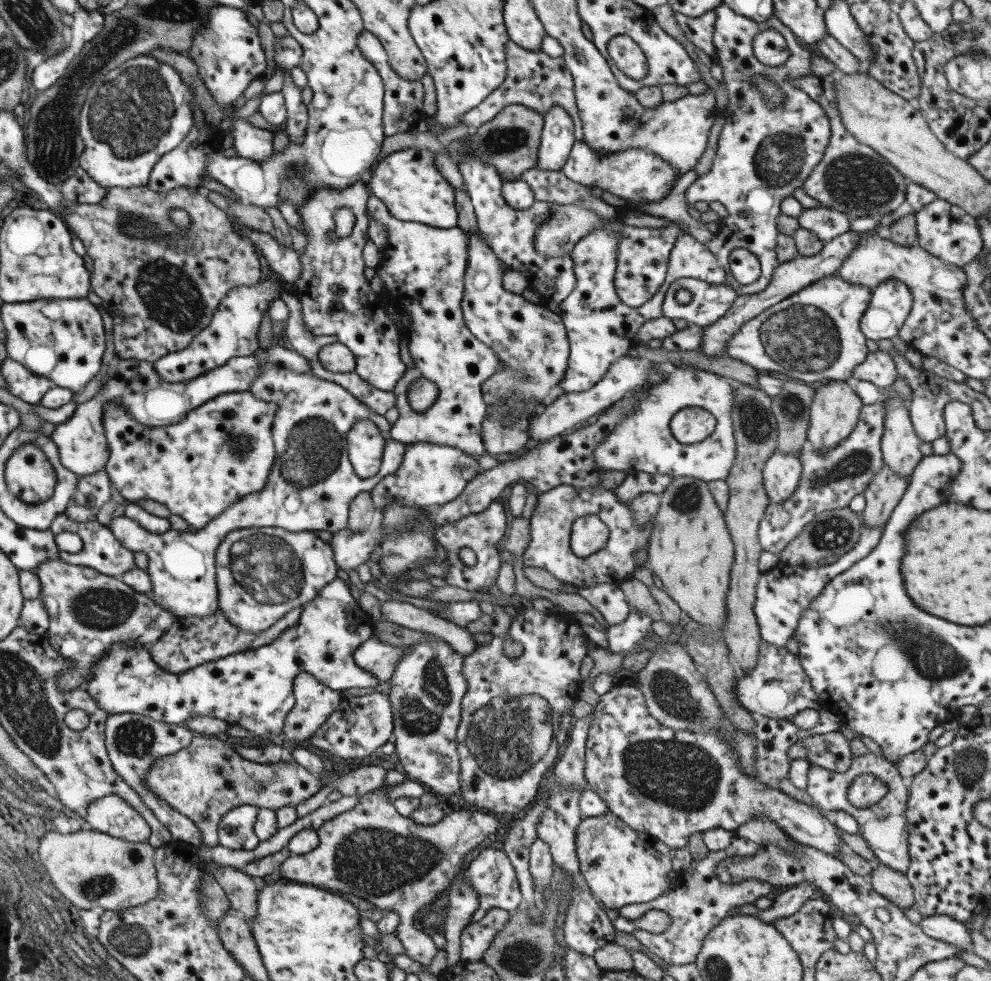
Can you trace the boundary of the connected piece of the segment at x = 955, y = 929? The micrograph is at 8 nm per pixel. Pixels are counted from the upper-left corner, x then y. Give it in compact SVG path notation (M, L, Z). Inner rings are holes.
M929 916L929 918L923 918L919 926L929 938L947 942L961 952L973 952L969 930L965 928L965 924L953 920L951 916Z

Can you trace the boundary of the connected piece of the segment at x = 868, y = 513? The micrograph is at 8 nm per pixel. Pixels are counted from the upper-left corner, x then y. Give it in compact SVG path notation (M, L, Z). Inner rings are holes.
M885 464L879 472L875 472L873 480L863 490L865 496L865 510L859 514L861 524L865 528L883 528L889 520L893 508L899 504L901 496L905 494L909 480L893 474Z

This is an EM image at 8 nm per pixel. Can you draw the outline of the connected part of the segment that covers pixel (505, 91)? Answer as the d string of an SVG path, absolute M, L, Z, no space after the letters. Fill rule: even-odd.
M509 40L505 44L505 66L507 66L507 74L505 80L501 82L501 86L497 86L481 104L479 108L473 108L471 112L467 112L463 116L463 126L479 128L485 122L491 122L491 118L495 118L497 112L501 112L503 108L517 104L523 106L527 110L533 110L535 114L543 116L551 110L551 108L561 108L569 120L573 122L575 128L575 142L583 140L583 126L577 114L577 106L575 106L575 94L573 94L573 76L571 70L565 66L565 60L559 58L549 58L541 48L539 50L531 50L531 48L523 48L519 44L515 44L513 40Z

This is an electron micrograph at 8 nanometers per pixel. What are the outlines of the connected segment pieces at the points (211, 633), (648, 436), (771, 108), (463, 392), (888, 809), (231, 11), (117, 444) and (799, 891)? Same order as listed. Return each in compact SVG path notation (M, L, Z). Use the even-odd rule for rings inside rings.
M295 608L295 610L287 612L287 616L283 616L283 620L279 620L271 628L267 628L267 632L261 632L259 636L251 636L245 632L237 632L237 628L229 626L227 620L217 610L207 620L175 620L171 624L171 628L165 632L165 636L161 636L153 646L147 648L147 654L149 654L151 662L155 662L157 668L161 668L161 672L181 676L201 664L223 660L225 656L233 656L233 654L239 654L245 650L251 652L251 650L263 648L263 646L271 644L273 640L277 640L279 636L283 636L283 630L295 626L299 620L301 620L301 608Z
M679 366L671 370L661 382L647 384L635 394L635 406L627 412L621 414L617 424L613 424L613 430L599 442L599 446L593 450L593 462L597 472L611 472L619 470L623 474L635 474L635 472L647 472L647 474L669 474L673 478L697 478L703 482L711 480L725 480L733 460L735 460L735 428L731 420L731 410L735 408L735 388L723 380L723 376L709 372L709 370L699 370L693 366ZM683 408L703 408L715 416L715 432L701 440L699 444L681 444L671 436L671 418L675 412L681 412Z
M723 2L715 6L713 12L713 46L727 52L727 56L737 64L737 74L723 76L725 90L729 96L723 112L729 124L723 124L719 132L711 172L697 178L685 192L685 198L687 206L697 200L703 200L707 204L721 202L727 208L727 218L721 222L721 228L715 238L707 244L707 250L715 256L715 260L719 260L719 266L725 270L725 286L733 288L739 296L745 296L767 288L773 270L779 266L779 262L775 260L775 248L777 236L781 234L777 222L781 216L781 202L791 198L793 192L803 190L807 176L819 164L825 154L825 148L829 146L831 126L819 104L811 100L803 90L797 90L787 82L787 78L803 78L805 74L809 74L807 68L811 56L797 44L795 34L779 18L771 16L769 20L753 22L745 16L735 14ZM767 28L773 28L781 36L785 36L791 52L785 64L781 64L779 68L761 64L753 54L753 38ZM763 80L771 80L779 86L783 94L781 104L771 104L767 94L759 88ZM735 250L747 250L747 254L751 254L759 262L761 276L753 284L741 286L729 272L727 260Z
M375 194L367 198L367 212L371 218L383 222L387 230L387 248L381 252L383 258L375 270L381 282L385 282L385 298L399 298L399 310L413 316L413 324L407 328L407 344L415 368L407 370L393 388L399 418L389 432L379 430L369 418L359 418L351 424L345 436L349 466L361 480L375 476L381 468L385 444L449 444L467 454L481 456L485 448L479 432L487 410L481 384L495 374L499 360L489 346L471 334L461 312L463 278L469 264L469 234L461 228L431 228L427 224L401 222L389 214L385 202ZM417 380L427 380L437 388L437 398L427 410L413 410L409 404L409 386Z
M875 754L855 756L851 766L845 772L831 772L827 768L811 764L809 772L807 772L807 790L805 792L811 798L811 804L815 808L819 808L819 812L835 814L835 812L843 810L843 812L851 814L857 820L859 834L869 844L869 848L873 850L879 864L891 868L893 872L897 872L901 876L907 876L909 848L907 848L907 820L905 820L903 812L905 812L905 802L907 802L909 794L907 794L907 780L901 778L901 774L897 772L897 766L893 762L879 758ZM865 772L881 778L887 784L887 794L877 804L873 804L871 808L853 808L851 802L847 800L847 788L851 786L855 776L865 774Z
M219 6L209 12L207 26L203 26L193 36L193 46L187 50L189 58L193 58L199 66L199 76L205 82L207 90L213 94L217 104L233 104L233 100L247 88L251 80L257 80L265 70L263 48L259 48L259 36L247 22L245 10Z
M231 392L191 410L179 424L143 430L121 408L105 406L103 428L109 446L109 460L103 470L109 474L113 488L123 496L125 504L137 504L139 500L159 502L171 512L171 516L181 516L195 530L201 530L231 504L261 492L267 484L277 454L271 432L275 410L277 406L273 402L257 400L251 392Z
M801 882L797 886L791 886L785 892L781 892L779 896L775 896L767 910L759 910L757 918L765 924L773 924L775 920L781 920L781 918L787 918L787 916L793 916L795 912L799 912L799 908L803 908L805 902L813 896L819 896L817 886L813 886L809 882Z

